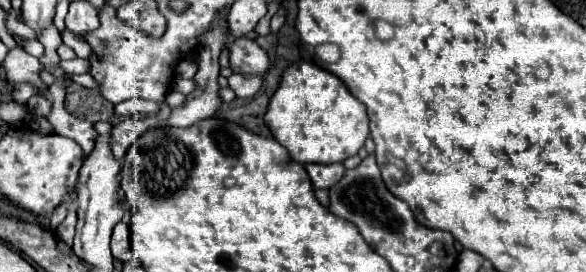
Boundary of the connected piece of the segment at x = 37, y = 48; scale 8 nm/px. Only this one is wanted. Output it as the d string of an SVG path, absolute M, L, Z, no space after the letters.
M16 36L16 40L22 40L22 44L24 44L24 50L26 50L28 54L32 54L32 56L36 56L36 58L42 58L42 56L44 56L44 46L42 46L38 40L32 40L32 42L28 42L28 40L20 38L20 36Z

